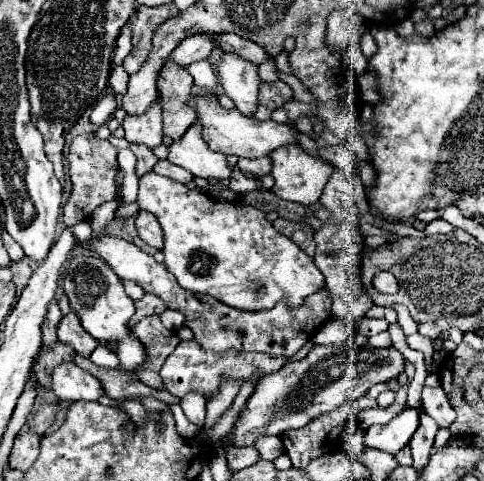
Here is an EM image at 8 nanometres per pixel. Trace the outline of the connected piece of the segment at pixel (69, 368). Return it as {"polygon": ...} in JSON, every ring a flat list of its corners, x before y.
{"polygon":[[75,363,71,365,59,365,53,373,53,393,61,401,99,401,99,397,105,395,103,383,93,377,91,373,85,373]]}

